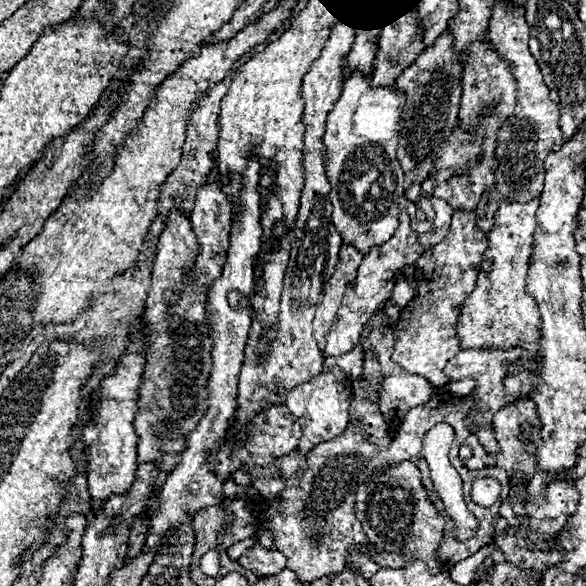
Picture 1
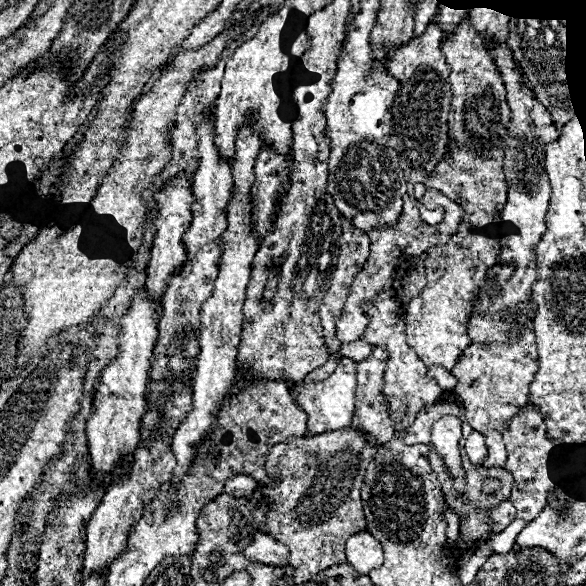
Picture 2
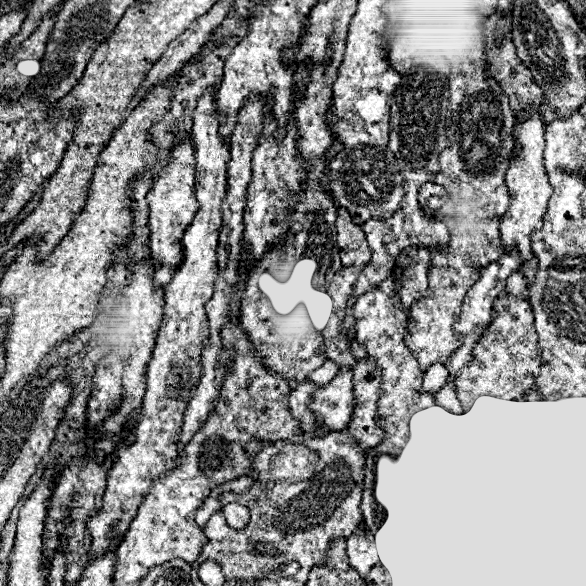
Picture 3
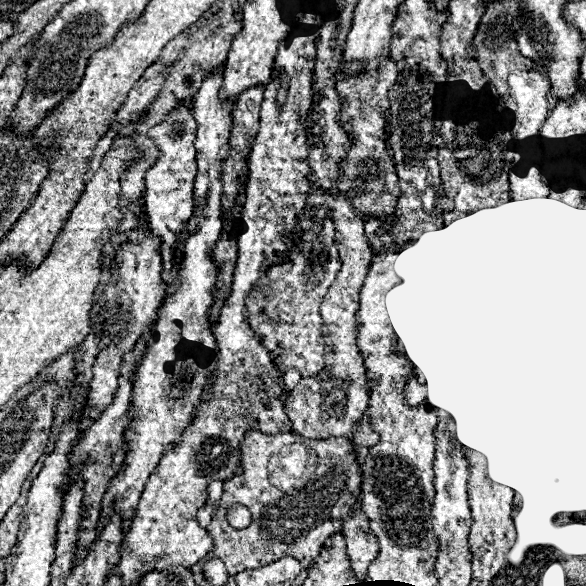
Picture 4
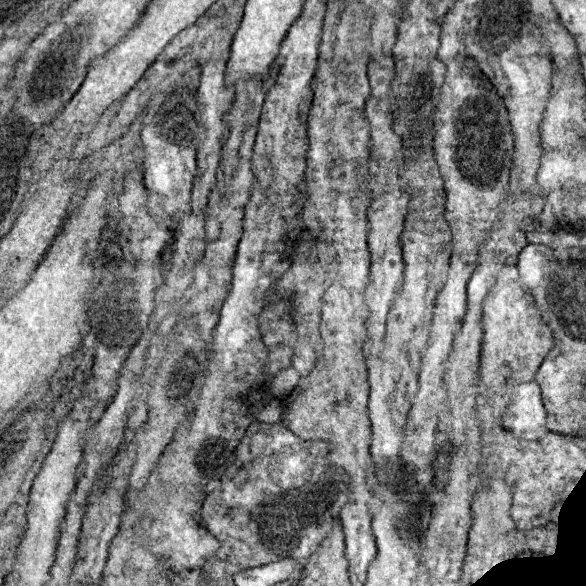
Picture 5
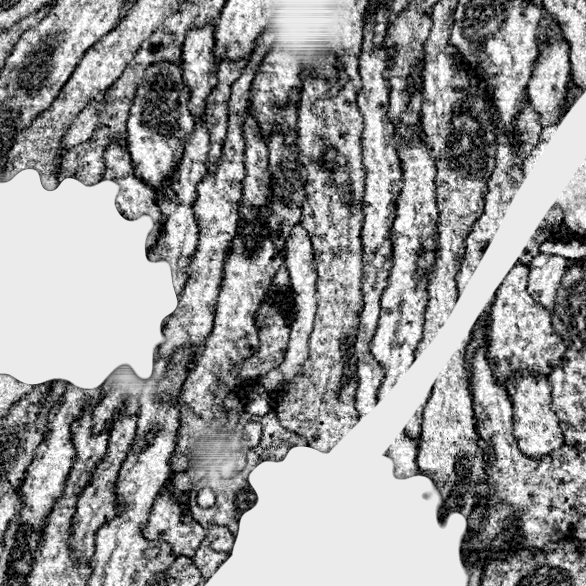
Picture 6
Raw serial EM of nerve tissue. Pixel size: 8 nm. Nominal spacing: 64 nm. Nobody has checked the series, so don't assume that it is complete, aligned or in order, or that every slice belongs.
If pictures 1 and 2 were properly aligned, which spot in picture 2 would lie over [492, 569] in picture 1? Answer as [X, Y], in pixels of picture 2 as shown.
[498, 561]

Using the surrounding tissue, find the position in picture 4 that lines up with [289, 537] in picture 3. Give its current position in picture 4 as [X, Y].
[289, 537]

